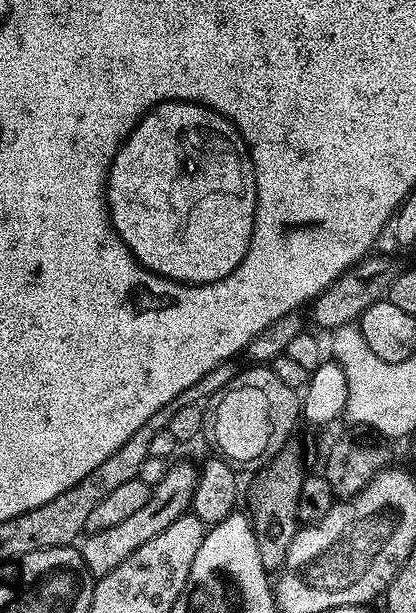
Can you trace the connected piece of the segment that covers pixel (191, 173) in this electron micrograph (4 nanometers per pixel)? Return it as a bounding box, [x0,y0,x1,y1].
[107,102,257,284]

